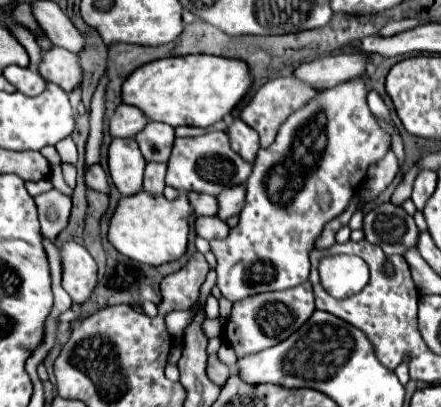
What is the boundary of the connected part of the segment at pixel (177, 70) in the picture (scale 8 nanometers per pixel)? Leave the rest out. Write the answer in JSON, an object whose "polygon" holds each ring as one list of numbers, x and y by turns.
{"polygon":[[184,55,152,61,124,83,122,99,148,115,152,121,162,121,172,127,192,125,210,127,222,121,252,87,250,67,242,59,226,59,216,55]]}

